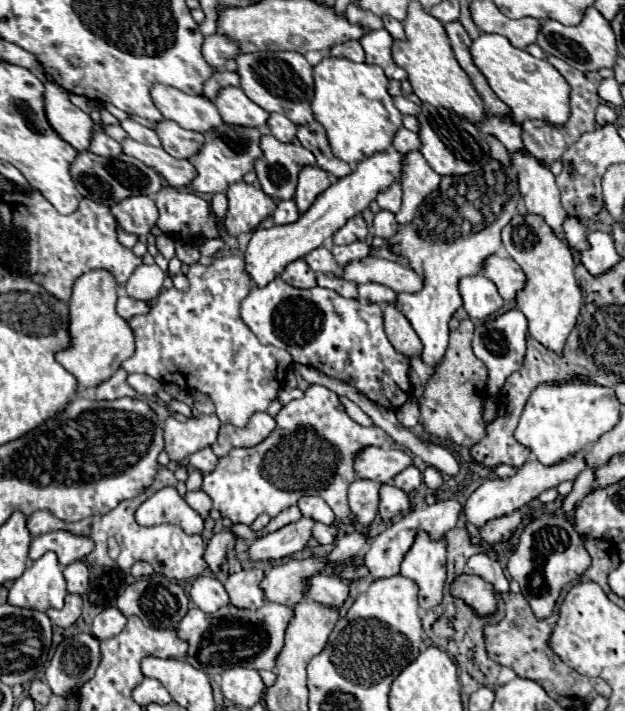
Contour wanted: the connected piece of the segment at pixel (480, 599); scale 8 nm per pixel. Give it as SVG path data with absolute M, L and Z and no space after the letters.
M460 574L456 576L456 580L450 584L450 594L458 600L464 600L468 604L468 608L480 616L480 618L488 618L496 612L496 604L498 604L498 592L494 588L494 584L486 582L482 576L478 574Z

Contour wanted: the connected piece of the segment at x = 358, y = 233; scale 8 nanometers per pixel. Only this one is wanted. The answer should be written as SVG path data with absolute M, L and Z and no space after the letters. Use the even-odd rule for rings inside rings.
M356 214L354 218L350 218L334 236L332 236L332 242L334 244L350 244L354 240L366 240L368 236L368 228L366 228L366 222L360 214Z

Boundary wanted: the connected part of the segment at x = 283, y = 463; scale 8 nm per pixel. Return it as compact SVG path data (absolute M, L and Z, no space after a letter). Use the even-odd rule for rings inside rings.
M310 384L304 392L304 398L292 400L286 406L282 406L282 410L276 416L276 428L264 442L252 448L233 448L226 457L220 459L220 464L210 474L204 474L202 490L210 496L212 508L216 508L222 514L222 518L230 518L234 524L240 522L250 526L262 512L266 512L272 518L284 508L294 506L300 496L318 494L328 502L328 506L334 510L340 522L352 524L346 500L346 490L356 476L352 468L352 458L364 446L382 446L388 440L388 434L376 424L360 426L344 410L338 410L336 406L338 396L320 384Z

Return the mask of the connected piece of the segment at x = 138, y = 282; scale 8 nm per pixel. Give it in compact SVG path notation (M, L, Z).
M154 264L154 266L138 266L130 280L126 282L126 294L134 300L144 300L150 302L154 300L164 284L164 272Z

